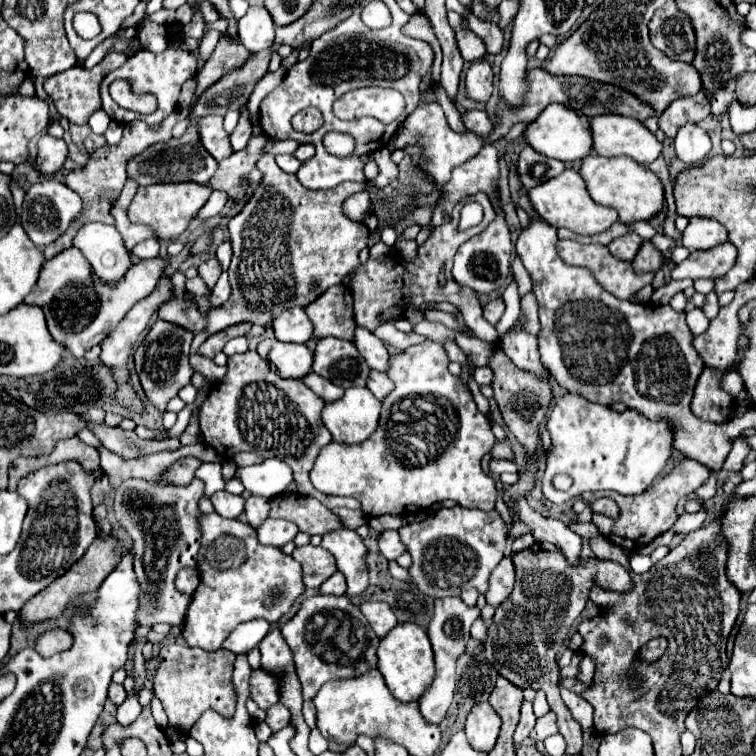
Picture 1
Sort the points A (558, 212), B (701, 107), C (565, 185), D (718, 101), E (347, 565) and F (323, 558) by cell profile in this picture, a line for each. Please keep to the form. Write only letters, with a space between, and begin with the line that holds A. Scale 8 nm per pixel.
A C
B
D
E
F

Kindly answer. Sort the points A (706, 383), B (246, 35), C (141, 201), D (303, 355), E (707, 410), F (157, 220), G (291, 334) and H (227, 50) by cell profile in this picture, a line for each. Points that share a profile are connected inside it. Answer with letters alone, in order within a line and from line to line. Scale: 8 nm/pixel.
A E
B
C F
D
G
H

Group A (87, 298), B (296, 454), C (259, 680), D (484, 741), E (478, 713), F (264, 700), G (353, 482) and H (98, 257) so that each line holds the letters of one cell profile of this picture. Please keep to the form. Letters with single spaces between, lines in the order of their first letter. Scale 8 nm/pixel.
A
B
C F
D E
G
H

